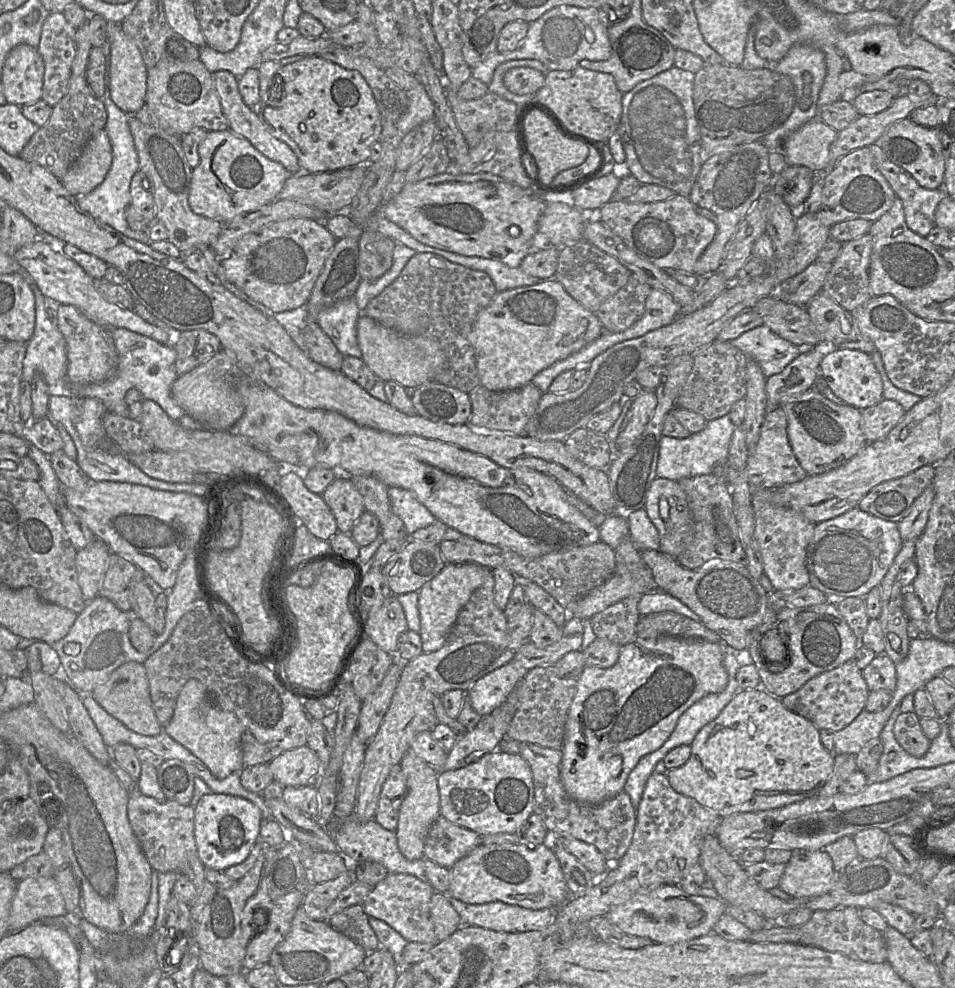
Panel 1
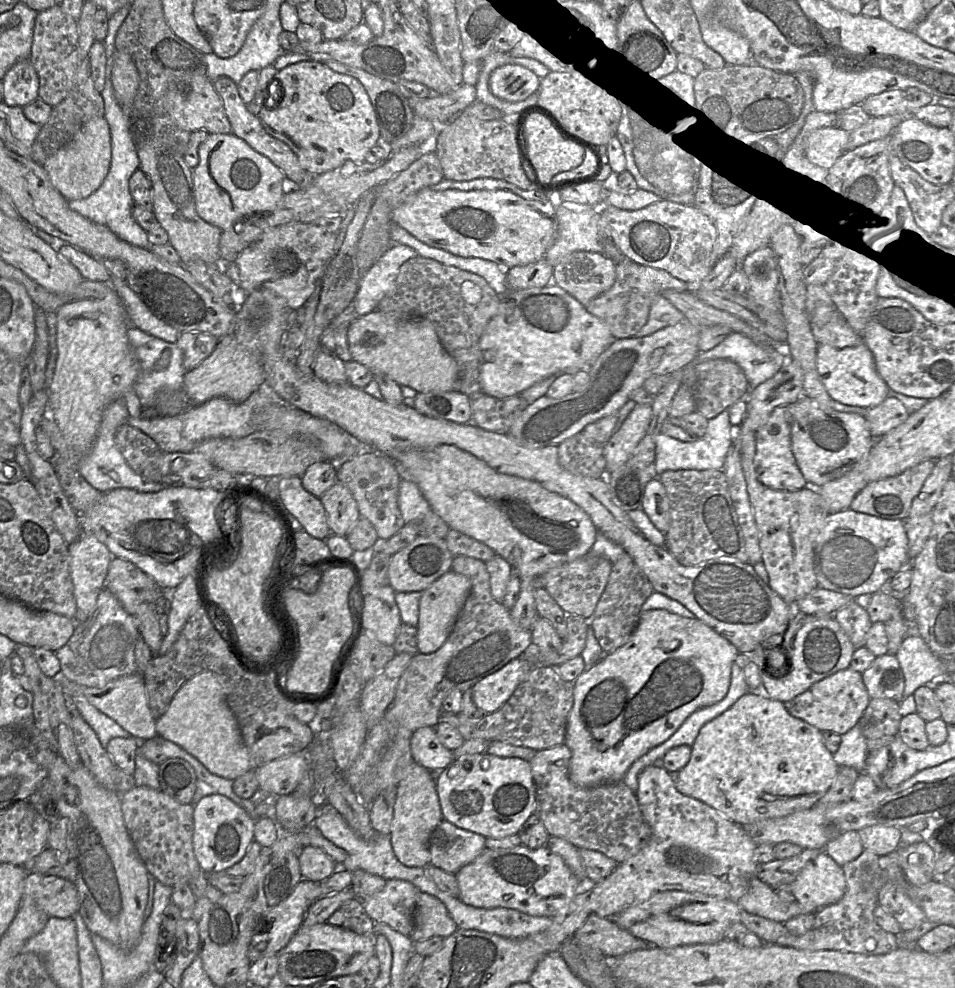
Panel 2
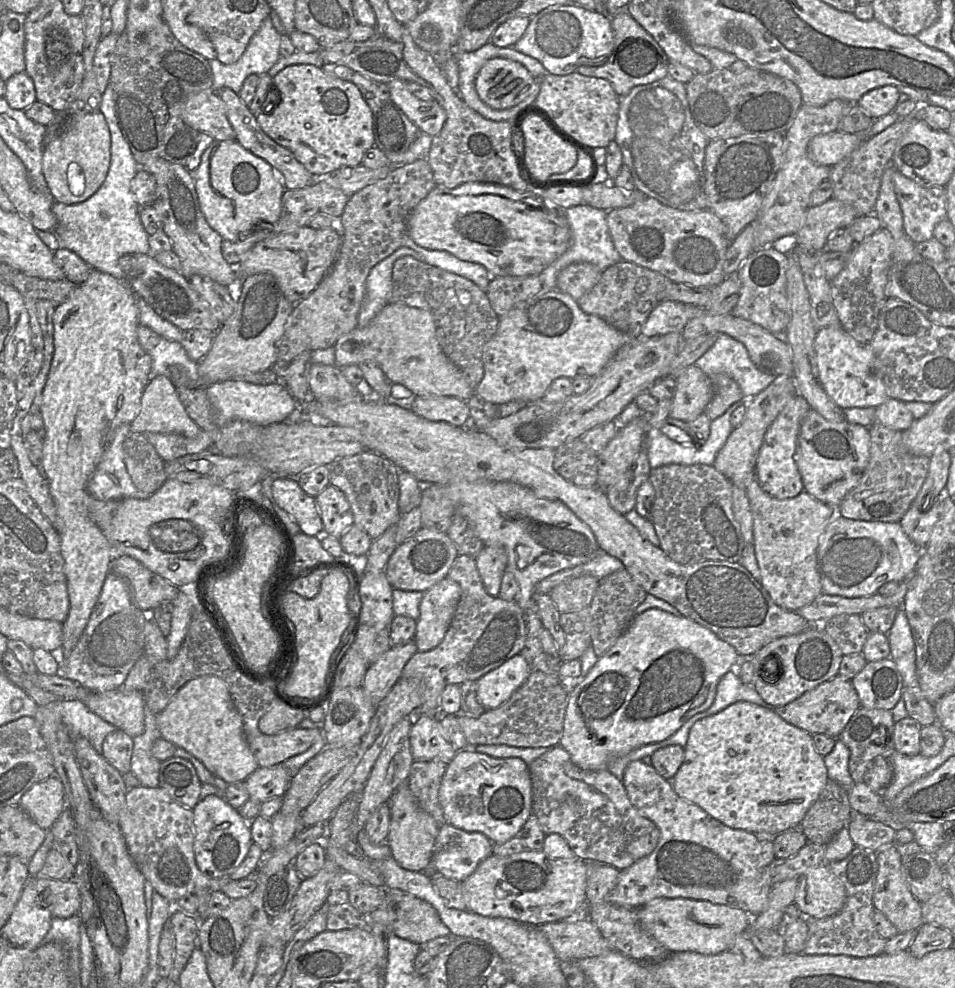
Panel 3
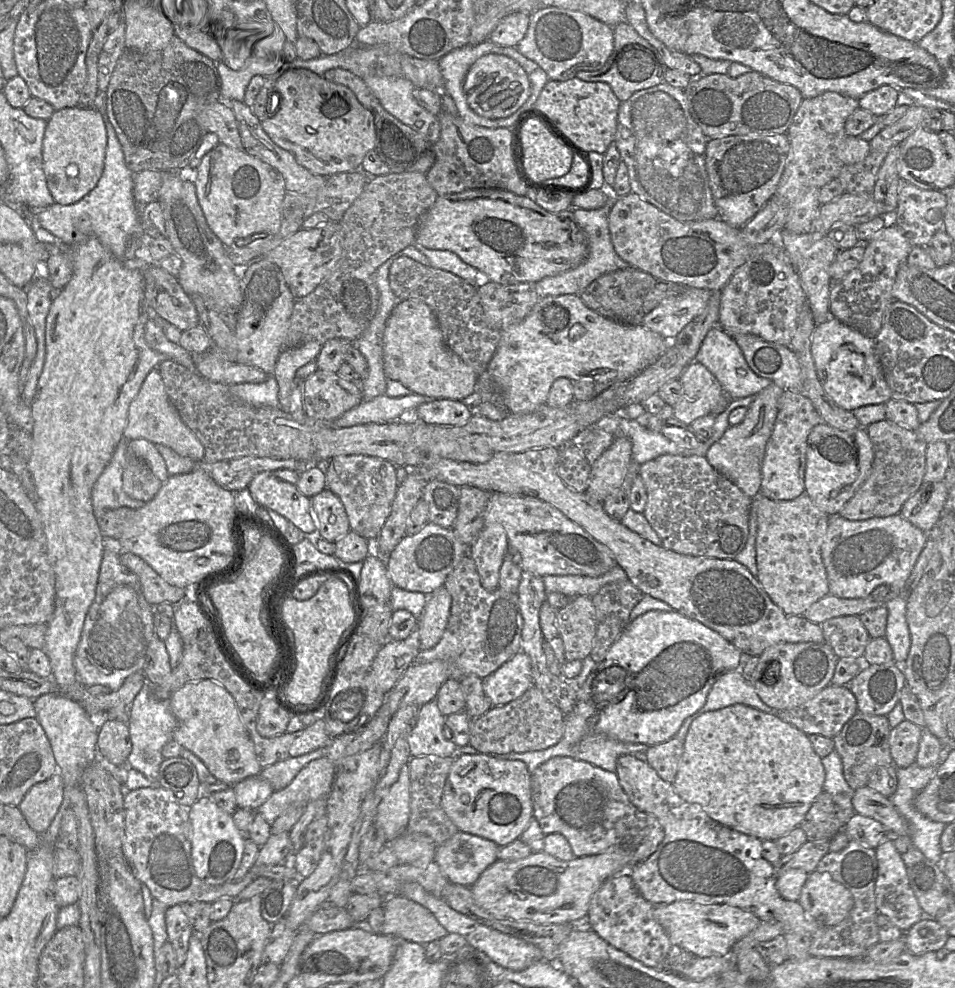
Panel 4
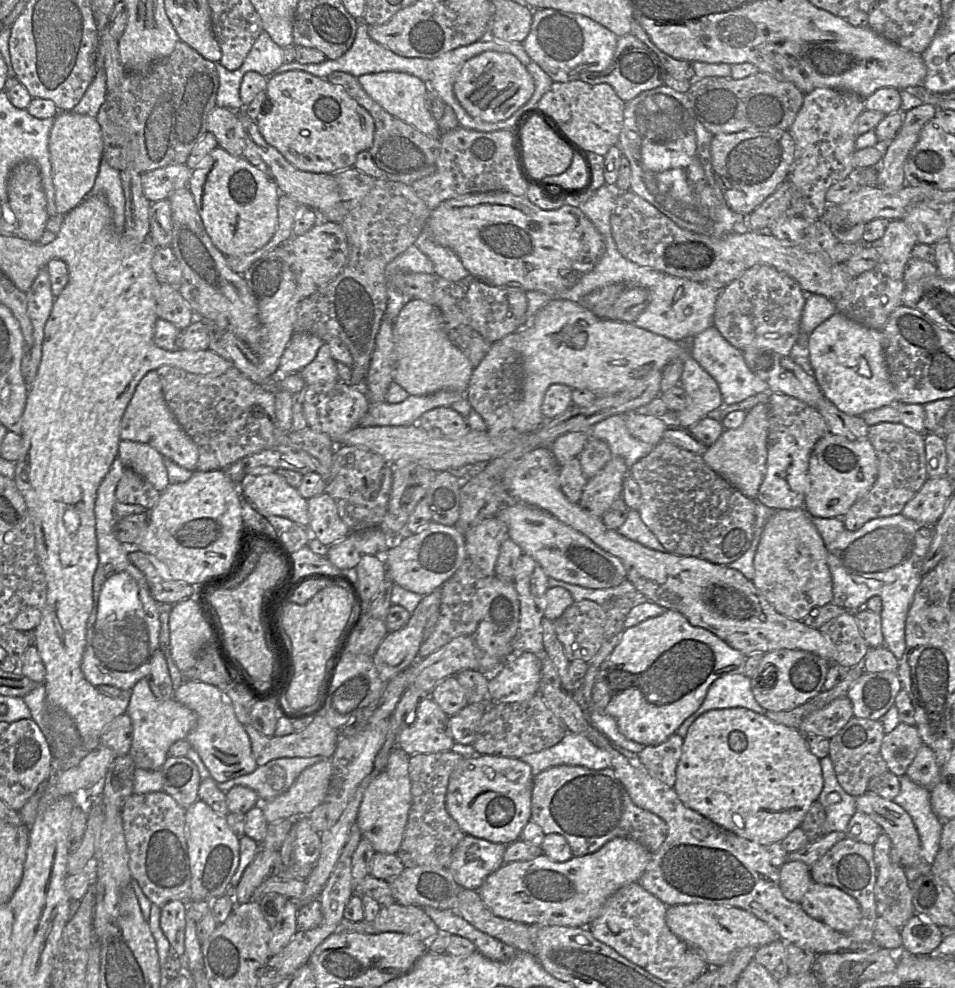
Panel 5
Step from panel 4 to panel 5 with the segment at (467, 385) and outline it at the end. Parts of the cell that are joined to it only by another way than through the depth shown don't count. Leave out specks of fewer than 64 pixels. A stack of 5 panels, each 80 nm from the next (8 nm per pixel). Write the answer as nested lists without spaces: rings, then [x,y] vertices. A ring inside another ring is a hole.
[[[420,299],[407,302],[393,321],[393,341],[397,355],[393,382],[409,395],[423,396],[446,389],[466,393],[474,368],[449,340],[438,308]]]

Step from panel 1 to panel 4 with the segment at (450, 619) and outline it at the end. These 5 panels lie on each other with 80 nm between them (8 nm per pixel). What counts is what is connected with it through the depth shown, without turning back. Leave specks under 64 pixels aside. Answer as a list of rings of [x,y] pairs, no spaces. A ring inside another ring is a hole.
[[[443,586],[427,597],[418,620],[420,650],[431,649],[439,642],[448,623],[450,608],[451,596]]]

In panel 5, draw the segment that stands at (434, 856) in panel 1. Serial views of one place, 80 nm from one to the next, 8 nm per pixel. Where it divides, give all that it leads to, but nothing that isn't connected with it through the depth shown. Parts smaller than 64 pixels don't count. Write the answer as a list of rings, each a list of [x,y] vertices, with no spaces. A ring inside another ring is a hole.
[[[465,834],[452,854],[448,870],[462,888],[478,890],[486,877],[504,864],[506,847]]]

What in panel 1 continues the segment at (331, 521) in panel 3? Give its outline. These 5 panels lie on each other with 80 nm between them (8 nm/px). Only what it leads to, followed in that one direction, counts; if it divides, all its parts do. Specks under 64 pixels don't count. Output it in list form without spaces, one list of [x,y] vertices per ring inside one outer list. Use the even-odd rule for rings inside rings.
[[[337,476],[322,493],[322,498],[335,517],[338,532],[349,534],[365,511],[363,498],[350,477]]]

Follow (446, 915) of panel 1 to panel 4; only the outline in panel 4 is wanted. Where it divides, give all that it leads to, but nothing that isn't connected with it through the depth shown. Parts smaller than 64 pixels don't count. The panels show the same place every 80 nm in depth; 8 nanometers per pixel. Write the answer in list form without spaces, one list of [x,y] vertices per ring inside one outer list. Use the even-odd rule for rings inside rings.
[[[401,895],[386,898],[382,905],[384,922],[379,934],[393,935],[426,945],[448,934],[430,910]]]

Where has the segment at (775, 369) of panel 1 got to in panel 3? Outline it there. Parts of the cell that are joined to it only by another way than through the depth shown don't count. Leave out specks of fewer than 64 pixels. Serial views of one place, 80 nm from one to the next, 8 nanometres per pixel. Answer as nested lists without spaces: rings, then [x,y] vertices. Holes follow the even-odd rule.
[[[723,333],[717,334],[713,346],[696,360],[694,365],[709,377],[717,374],[725,374],[732,378],[739,385],[744,399],[754,398],[776,378],[776,376],[760,372],[751,361],[746,347],[741,342]]]

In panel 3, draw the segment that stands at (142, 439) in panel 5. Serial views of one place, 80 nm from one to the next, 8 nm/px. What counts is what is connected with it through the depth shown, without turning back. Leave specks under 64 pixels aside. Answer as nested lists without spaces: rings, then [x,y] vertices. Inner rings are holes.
[[[165,375],[148,382],[141,397],[139,414],[129,426],[133,433],[180,434],[188,438],[195,437],[200,430]]]

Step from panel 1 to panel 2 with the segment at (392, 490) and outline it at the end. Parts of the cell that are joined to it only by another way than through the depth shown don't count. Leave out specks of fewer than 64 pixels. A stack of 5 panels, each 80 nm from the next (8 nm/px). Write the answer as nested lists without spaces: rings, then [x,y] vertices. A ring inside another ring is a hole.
[[[409,480],[399,483],[398,507],[405,523],[419,523],[431,509],[419,487]]]

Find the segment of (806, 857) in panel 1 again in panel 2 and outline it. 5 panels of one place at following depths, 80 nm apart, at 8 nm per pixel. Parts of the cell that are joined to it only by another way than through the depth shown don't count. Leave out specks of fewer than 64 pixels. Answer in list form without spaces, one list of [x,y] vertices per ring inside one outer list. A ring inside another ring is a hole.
[[[824,851],[808,861],[789,885],[795,901],[816,909],[837,903],[845,888],[842,867]]]

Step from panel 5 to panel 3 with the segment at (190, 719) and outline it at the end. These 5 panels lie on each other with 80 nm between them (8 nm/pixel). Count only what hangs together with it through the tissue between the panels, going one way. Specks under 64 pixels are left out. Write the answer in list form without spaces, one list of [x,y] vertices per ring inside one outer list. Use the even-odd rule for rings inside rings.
[[[145,704],[144,731],[133,739],[131,772],[140,782],[140,786],[155,788],[159,786],[159,769],[161,761],[152,755],[152,745],[160,738],[156,723],[156,714]]]

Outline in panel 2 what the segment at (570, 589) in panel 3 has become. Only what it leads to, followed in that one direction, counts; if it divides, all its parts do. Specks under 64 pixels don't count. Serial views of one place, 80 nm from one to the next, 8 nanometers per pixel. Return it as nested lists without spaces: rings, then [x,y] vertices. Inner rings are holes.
[[[586,555],[547,571],[543,576],[544,588],[567,613],[589,619],[605,590],[613,564],[602,557]]]

